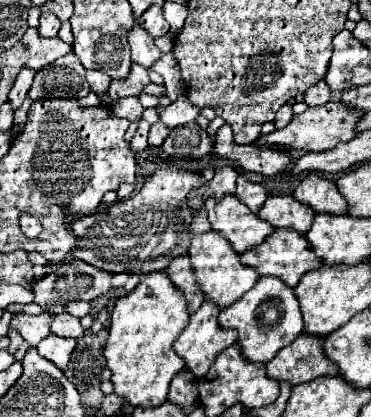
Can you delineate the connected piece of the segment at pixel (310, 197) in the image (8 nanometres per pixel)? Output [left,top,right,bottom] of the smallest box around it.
[293,173,349,215]

